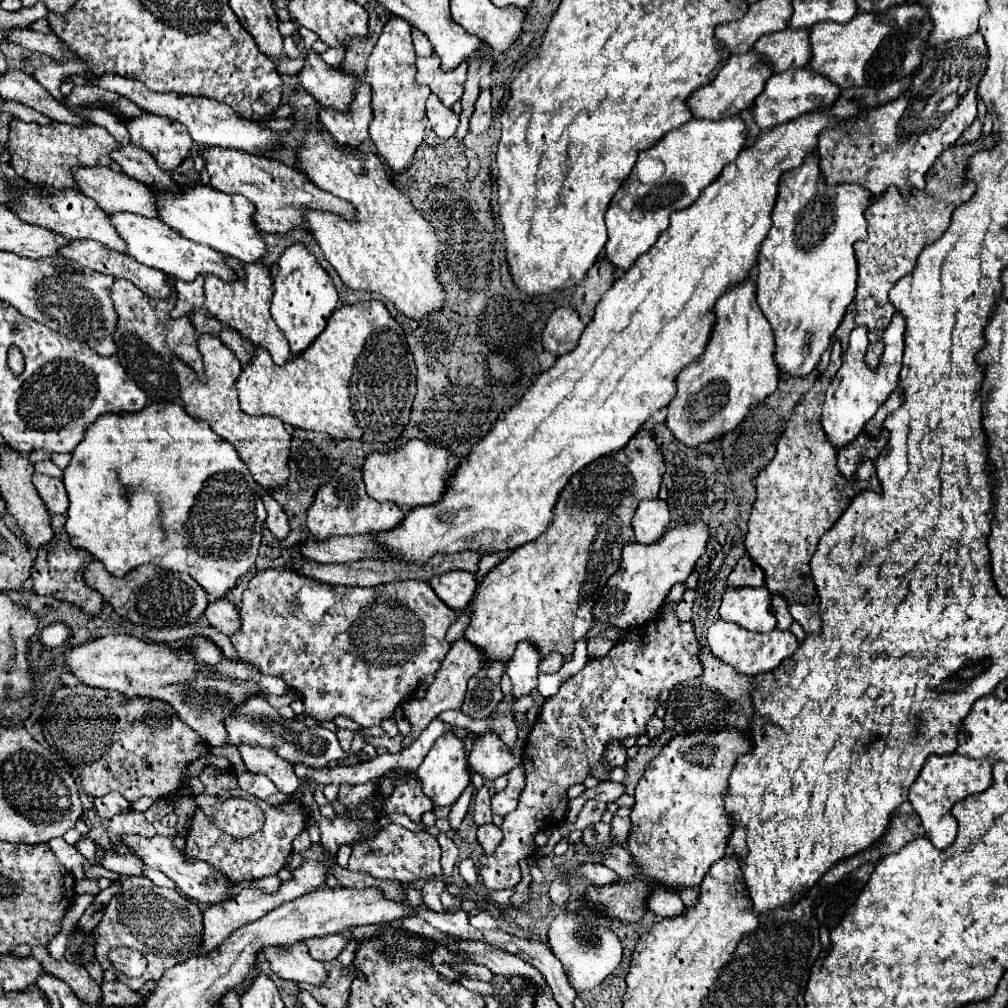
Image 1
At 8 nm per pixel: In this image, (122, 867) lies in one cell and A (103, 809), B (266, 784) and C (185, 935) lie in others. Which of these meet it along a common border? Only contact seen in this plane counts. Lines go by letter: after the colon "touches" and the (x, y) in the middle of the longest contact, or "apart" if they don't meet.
A: apart
B: apart
C: touches (132, 875)

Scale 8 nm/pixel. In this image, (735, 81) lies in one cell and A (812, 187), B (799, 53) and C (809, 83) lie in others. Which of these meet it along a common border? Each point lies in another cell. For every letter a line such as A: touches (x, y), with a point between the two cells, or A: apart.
A: apart
B: touches (762, 60)
C: touches (760, 91)

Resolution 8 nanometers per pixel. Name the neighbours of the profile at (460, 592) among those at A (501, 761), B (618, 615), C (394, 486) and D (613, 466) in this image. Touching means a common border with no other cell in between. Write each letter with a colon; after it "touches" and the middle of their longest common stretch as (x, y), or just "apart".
A: apart
B: apart
C: apart
D: touches (474, 595)

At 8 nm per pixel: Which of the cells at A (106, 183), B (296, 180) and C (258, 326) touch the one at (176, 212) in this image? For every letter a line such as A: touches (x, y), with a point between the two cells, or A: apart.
A: touches (155, 199)
B: touches (246, 198)
C: touches (242, 259)

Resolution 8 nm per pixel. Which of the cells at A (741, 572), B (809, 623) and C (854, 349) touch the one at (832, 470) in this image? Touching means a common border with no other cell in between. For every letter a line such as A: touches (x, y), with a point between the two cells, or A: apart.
A: touches (758, 566)
B: touches (799, 602)
C: touches (822, 427)

